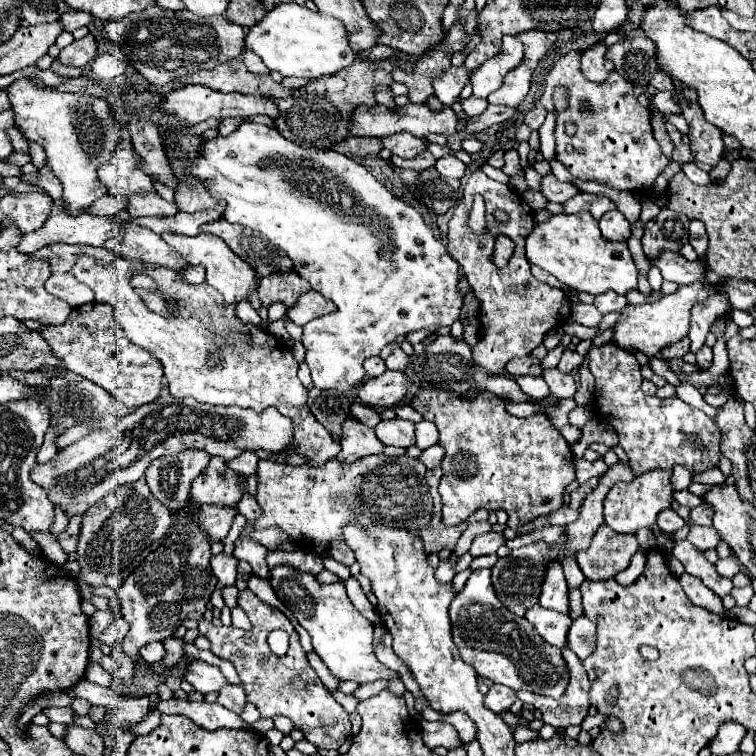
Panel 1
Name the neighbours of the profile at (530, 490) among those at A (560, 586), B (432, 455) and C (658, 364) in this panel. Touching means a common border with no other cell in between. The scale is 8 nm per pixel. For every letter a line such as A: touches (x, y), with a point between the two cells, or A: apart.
A: apart
B: touches (444, 451)
C: apart

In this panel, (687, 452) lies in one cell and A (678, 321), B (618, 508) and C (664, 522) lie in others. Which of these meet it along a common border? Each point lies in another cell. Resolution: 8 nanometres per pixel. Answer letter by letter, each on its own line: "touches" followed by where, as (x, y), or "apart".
A: touches (621, 347)
B: touches (654, 468)
C: apart

